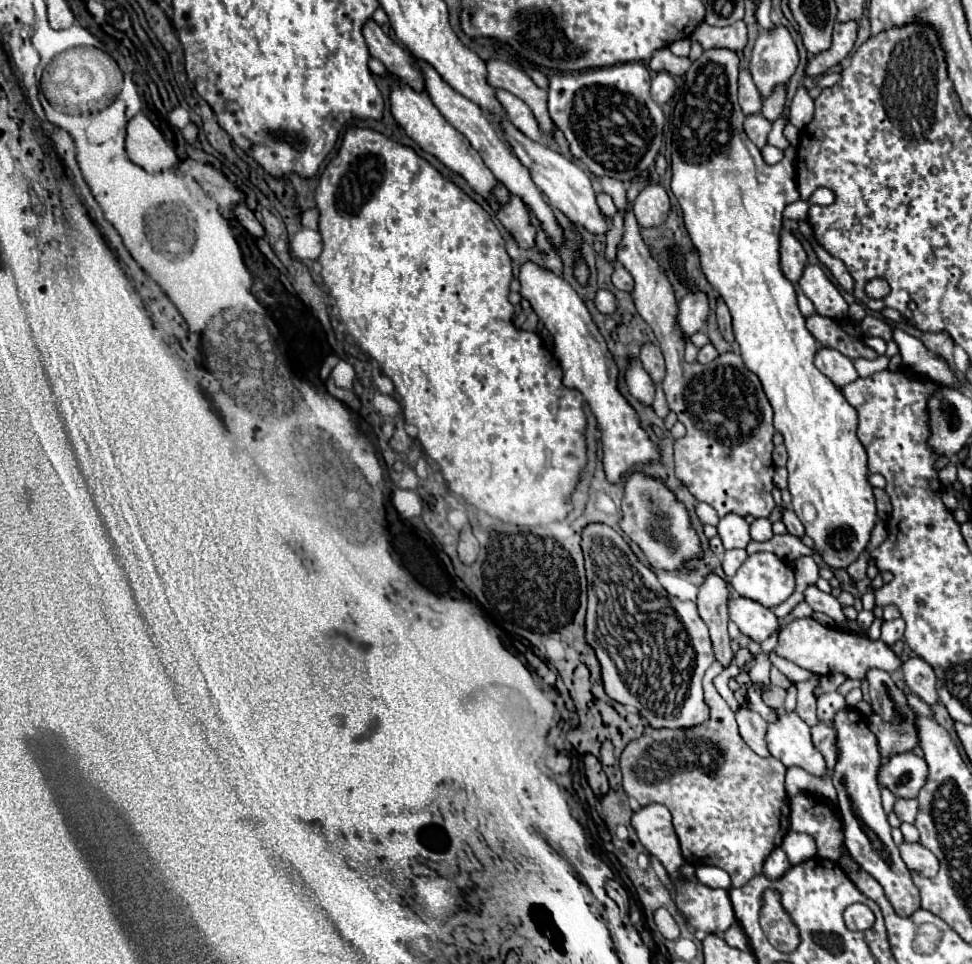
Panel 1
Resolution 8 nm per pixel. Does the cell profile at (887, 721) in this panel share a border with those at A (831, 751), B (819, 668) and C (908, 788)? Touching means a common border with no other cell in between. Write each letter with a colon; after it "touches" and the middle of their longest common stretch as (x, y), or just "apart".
A: apart
B: touches (878, 669)
C: touches (895, 755)

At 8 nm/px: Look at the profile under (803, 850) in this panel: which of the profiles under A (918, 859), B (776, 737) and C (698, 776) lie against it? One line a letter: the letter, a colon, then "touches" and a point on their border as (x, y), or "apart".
A: apart
B: apart
C: touches (783, 837)

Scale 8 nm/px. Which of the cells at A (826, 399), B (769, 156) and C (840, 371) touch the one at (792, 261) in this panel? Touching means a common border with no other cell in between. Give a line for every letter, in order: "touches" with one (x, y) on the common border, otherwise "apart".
A: touches (780, 260)
B: apart
C: apart

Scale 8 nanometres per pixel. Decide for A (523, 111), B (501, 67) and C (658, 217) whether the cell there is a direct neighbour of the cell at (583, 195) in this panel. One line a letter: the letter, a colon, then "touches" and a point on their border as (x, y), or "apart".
A: touches (523, 133)
B: touches (550, 144)
C: apart

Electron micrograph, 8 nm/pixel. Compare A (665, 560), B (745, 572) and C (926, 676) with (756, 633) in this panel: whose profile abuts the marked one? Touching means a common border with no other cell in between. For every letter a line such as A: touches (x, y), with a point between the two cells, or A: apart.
A: apart
B: touches (754, 601)
C: apart

